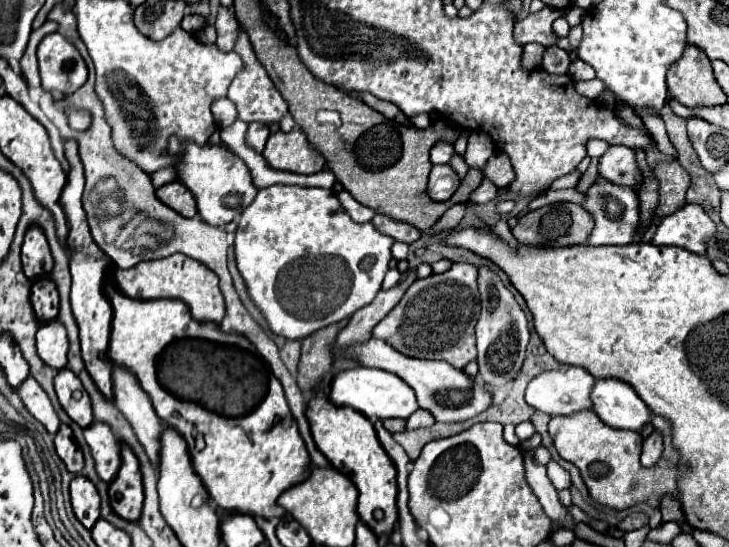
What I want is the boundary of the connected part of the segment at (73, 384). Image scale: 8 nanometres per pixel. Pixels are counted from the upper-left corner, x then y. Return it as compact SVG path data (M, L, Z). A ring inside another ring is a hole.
M62 368L62 370L58 370L54 384L56 384L58 400L60 400L62 408L66 410L66 414L82 428L90 426L94 420L92 404L90 404L90 396L84 390L78 376L70 368Z

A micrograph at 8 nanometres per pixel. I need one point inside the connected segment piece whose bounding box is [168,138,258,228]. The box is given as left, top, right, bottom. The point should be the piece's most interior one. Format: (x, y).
(221, 183)

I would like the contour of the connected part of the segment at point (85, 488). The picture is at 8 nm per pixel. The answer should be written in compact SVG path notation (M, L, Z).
M78 474L72 478L70 496L72 496L72 510L76 518L90 530L94 522L100 518L100 494L96 486L88 482L86 476Z

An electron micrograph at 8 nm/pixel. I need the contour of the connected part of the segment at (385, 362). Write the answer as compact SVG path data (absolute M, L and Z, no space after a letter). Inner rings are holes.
M368 340L368 344L358 344L356 348L348 350L348 356L354 356L360 360L362 366L382 368L386 372L392 372L400 376L404 382L408 382L418 398L420 408L430 410L432 416L436 416L438 422L464 422L468 418L478 416L486 408L492 406L492 392L488 392L486 386L480 386L474 378L470 378L464 370L454 368L452 364L444 360L420 360L420 358L408 358L400 352L396 352L392 346L384 344L382 340Z

